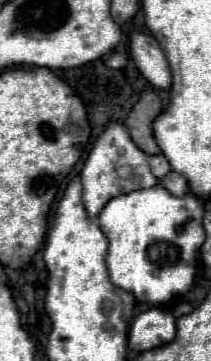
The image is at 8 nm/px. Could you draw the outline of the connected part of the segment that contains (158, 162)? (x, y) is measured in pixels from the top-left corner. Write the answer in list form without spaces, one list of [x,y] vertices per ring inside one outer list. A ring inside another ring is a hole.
[[[162,154],[150,156],[150,158],[148,158],[148,164],[150,164],[150,168],[152,168],[152,174],[154,174],[158,180],[162,180],[162,178],[170,172],[170,164],[168,164],[168,160],[166,160]]]

